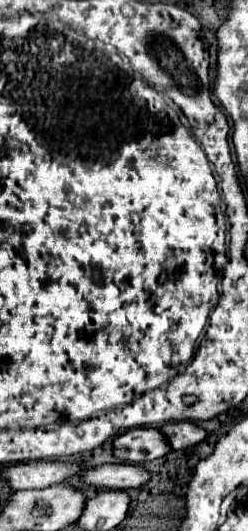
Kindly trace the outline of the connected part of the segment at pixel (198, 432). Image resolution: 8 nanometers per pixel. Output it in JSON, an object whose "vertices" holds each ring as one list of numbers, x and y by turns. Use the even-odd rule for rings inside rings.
{"vertices":[[182,421,182,423,170,423,170,425,162,425,160,427,162,433,166,433,166,437,172,443,172,449,188,449,198,445,200,441,204,441,208,437,206,429,190,423,190,421]]}

